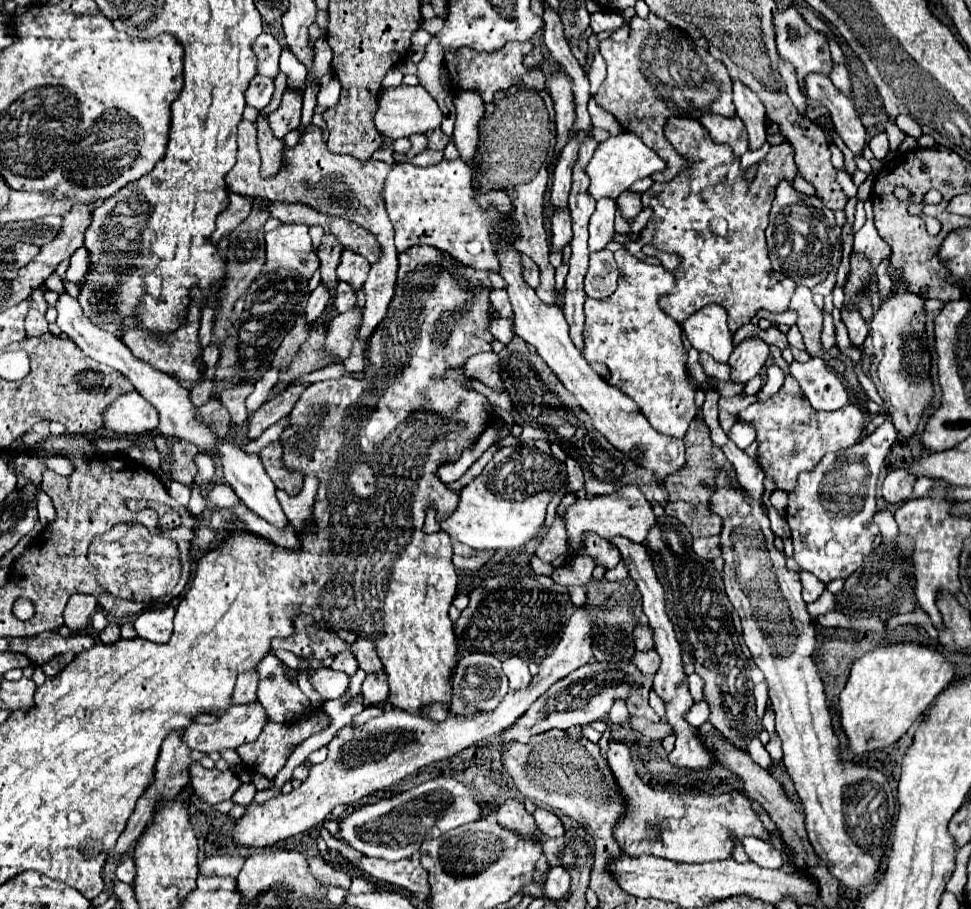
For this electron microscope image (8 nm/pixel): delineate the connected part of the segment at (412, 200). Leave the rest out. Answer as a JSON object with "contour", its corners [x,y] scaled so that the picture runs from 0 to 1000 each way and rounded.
{"contour":[[[456,176],[448,183],[432,185],[421,178],[407,180],[396,196],[394,220],[407,251],[407,271],[417,277],[423,271],[448,271],[479,293],[497,299],[514,299],[512,271],[508,268],[508,246],[516,242],[510,227],[495,227],[485,207],[485,185],[473,176]]]}

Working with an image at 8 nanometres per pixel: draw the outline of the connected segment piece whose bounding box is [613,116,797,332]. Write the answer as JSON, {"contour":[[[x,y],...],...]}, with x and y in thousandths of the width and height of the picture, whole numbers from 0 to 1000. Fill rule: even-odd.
{"contour":[[[691,128],[685,136],[685,150],[710,183],[691,200],[675,200],[660,213],[662,229],[668,227],[673,235],[656,264],[648,264],[640,257],[633,257],[631,264],[667,290],[680,292],[681,288],[676,284],[662,284],[662,268],[675,268],[680,276],[701,284],[701,290],[693,299],[693,352],[705,352],[714,345],[714,334],[736,332],[749,341],[751,363],[757,365],[765,356],[771,356],[782,341],[808,343],[821,312],[794,295],[788,251],[798,205],[806,196],[817,202],[821,194],[815,158],[808,154],[802,161],[794,161],[792,169],[796,169],[796,174],[786,174],[778,196],[771,200],[753,161],[734,156],[730,145],[716,130]],[[738,244],[747,246],[743,255]],[[708,332],[710,339],[699,339]]]}

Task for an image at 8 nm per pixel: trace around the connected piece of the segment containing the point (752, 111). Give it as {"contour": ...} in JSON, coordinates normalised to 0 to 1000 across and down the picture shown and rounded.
{"contour":[[[755,88],[755,112],[759,119],[759,128],[765,132],[771,145],[771,165],[784,163],[790,156],[788,154],[788,117],[780,108],[780,103],[773,101],[761,88]]]}

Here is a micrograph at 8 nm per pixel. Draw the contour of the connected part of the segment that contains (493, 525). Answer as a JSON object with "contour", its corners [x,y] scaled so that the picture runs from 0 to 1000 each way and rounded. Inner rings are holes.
{"contour":[[[541,484],[532,491],[516,493],[497,519],[475,539],[473,554],[462,570],[450,572],[448,561],[440,561],[436,585],[460,585],[467,594],[487,605],[535,605],[557,581],[565,550],[582,530],[582,510],[567,499],[565,486]]]}

